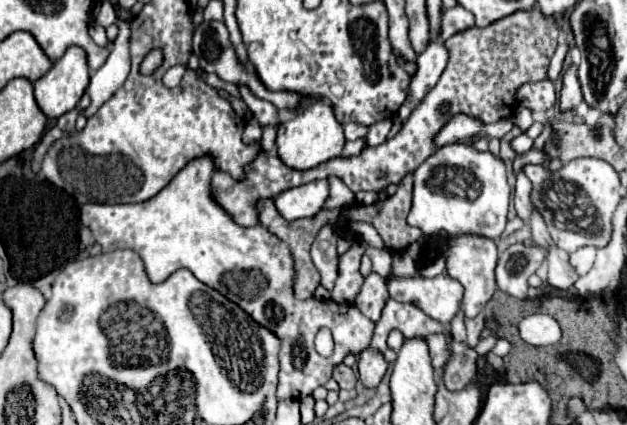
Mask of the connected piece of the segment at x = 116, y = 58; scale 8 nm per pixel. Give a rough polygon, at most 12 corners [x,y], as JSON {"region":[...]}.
{"region":[[130,21],[120,33],[106,63],[90,75],[86,91],[92,117],[122,87],[130,73]]}

